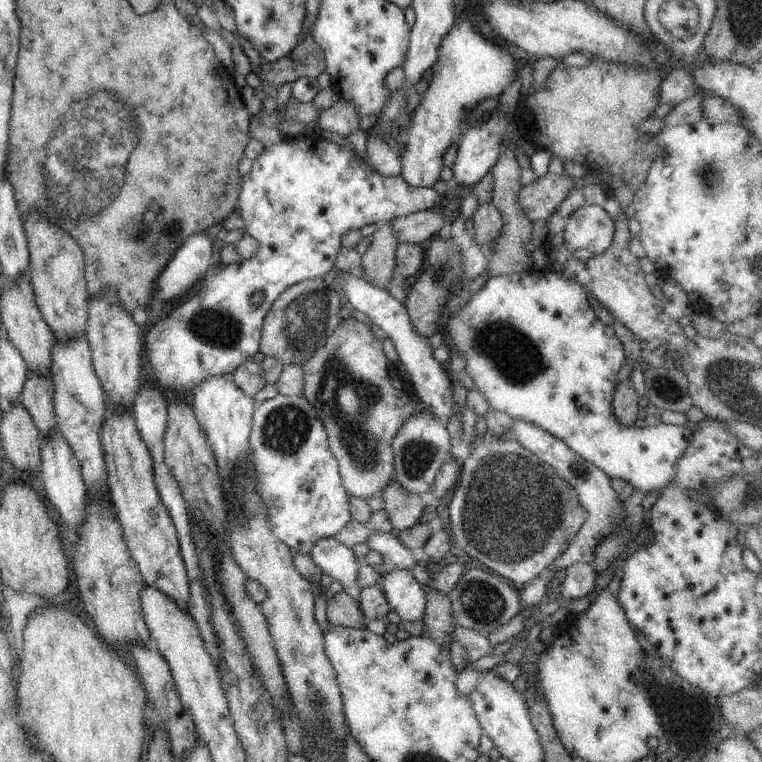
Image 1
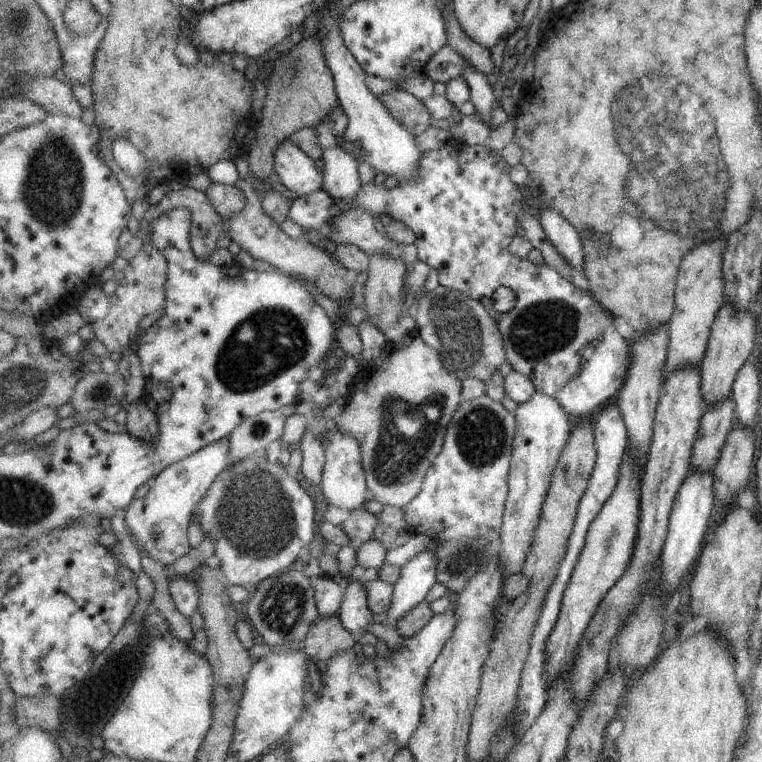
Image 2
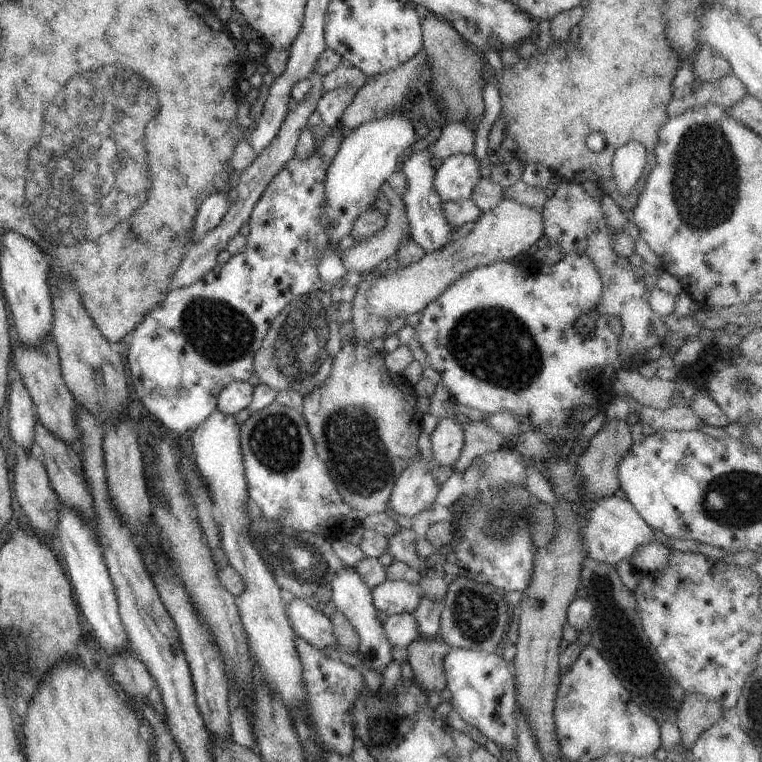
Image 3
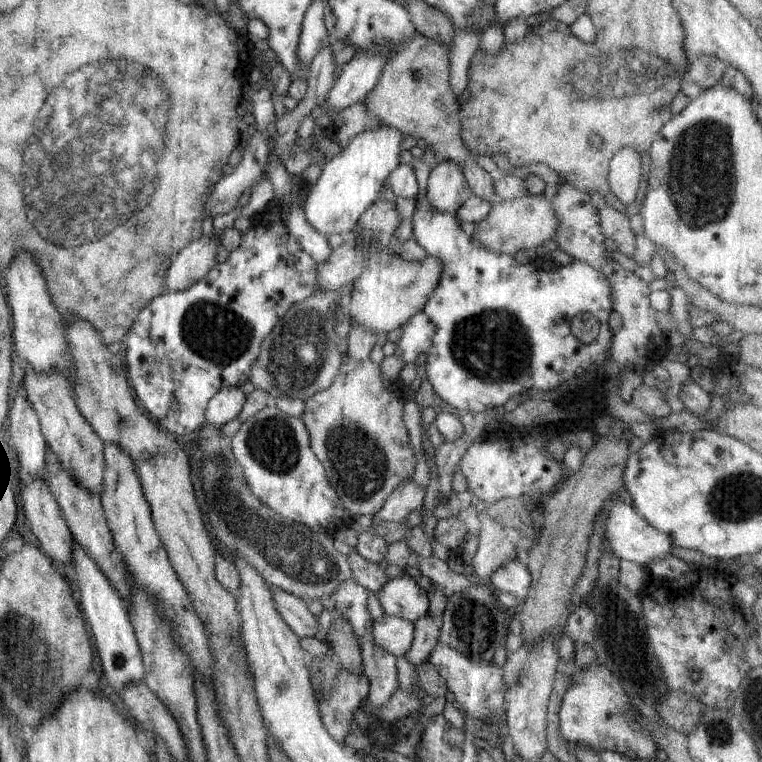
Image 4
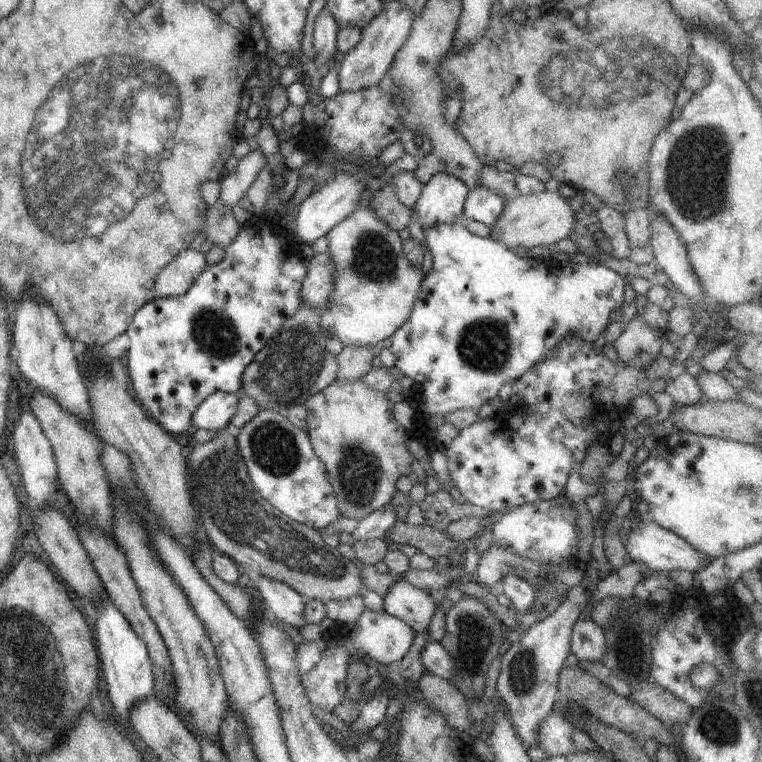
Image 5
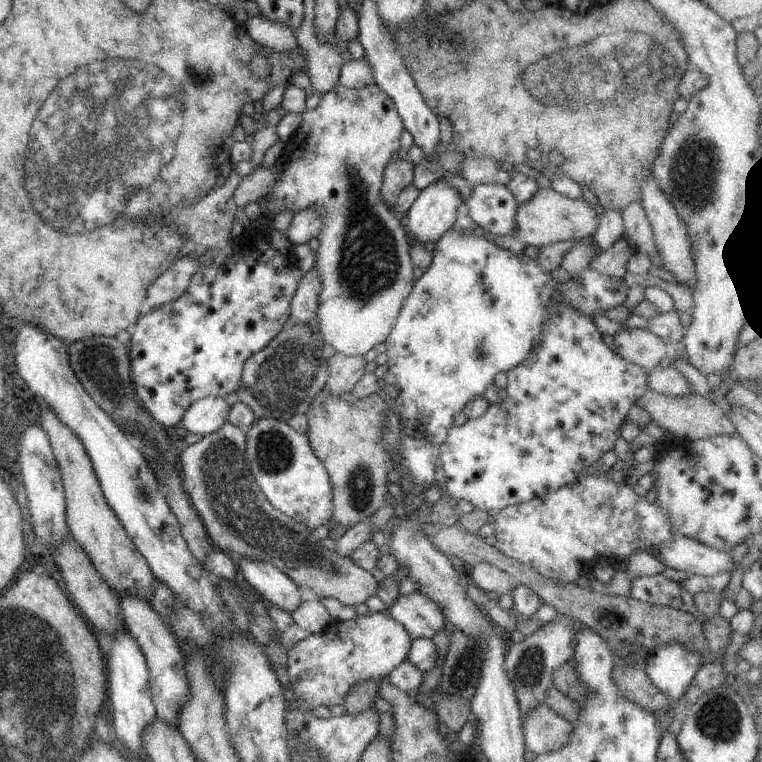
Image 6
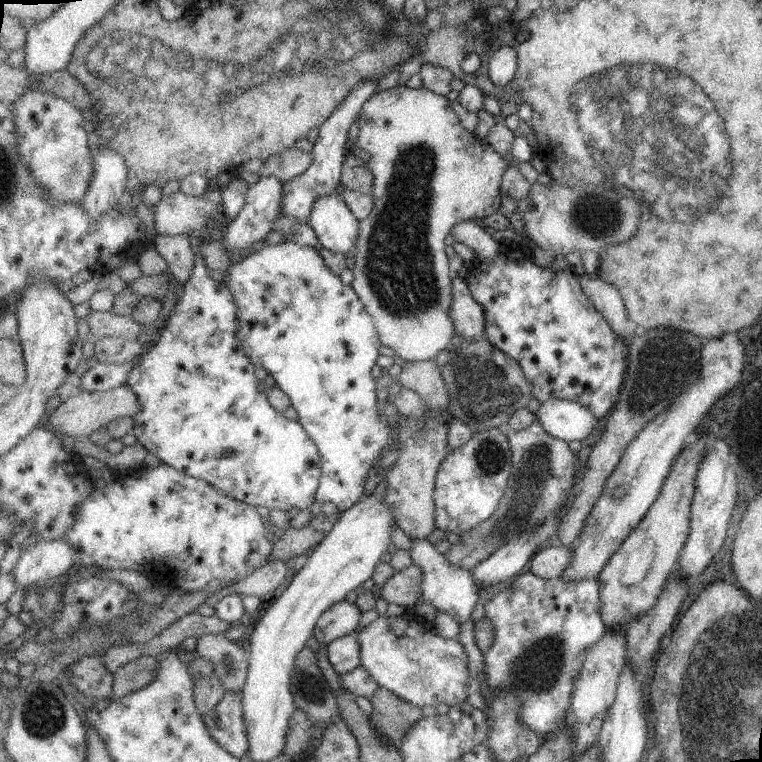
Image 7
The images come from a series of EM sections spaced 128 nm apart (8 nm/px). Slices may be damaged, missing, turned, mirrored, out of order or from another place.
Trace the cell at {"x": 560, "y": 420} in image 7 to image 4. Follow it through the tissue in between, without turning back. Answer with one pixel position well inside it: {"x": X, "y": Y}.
{"x": 227, "y": 405}

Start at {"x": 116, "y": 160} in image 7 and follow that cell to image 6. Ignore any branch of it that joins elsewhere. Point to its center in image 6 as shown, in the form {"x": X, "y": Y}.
{"x": 672, "y": 239}

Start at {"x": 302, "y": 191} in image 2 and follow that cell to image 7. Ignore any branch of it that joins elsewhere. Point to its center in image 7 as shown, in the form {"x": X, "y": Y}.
{"x": 336, "y": 228}

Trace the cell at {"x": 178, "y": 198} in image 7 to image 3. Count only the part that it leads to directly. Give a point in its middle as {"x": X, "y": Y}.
{"x": 509, "y": 231}

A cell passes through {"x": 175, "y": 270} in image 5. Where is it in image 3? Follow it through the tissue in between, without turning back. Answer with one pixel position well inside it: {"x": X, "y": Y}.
{"x": 201, "y": 257}

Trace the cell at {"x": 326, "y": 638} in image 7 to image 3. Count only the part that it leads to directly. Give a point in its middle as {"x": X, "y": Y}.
{"x": 393, "y": 597}

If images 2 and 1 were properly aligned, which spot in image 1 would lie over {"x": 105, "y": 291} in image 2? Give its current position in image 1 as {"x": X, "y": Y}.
{"x": 656, "y": 291}

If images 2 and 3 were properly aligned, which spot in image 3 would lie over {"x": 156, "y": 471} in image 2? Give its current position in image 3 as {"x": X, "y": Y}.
{"x": 605, "y": 471}

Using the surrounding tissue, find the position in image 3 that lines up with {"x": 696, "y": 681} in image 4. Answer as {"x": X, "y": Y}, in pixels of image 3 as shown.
{"x": 696, "y": 681}

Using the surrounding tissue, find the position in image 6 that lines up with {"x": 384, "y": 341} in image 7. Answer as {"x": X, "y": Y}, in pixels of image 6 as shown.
{"x": 377, "y": 341}

